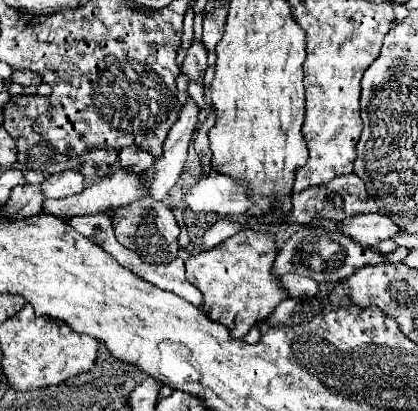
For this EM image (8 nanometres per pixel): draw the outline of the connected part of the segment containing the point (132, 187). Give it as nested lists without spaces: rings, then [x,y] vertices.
[[[118,169],[104,177],[100,183],[84,189],[78,195],[66,199],[46,199],[44,211],[58,217],[74,217],[74,215],[90,215],[90,213],[106,213],[118,205],[128,205],[146,197],[146,187],[142,189],[142,175],[134,175],[132,171]]]

